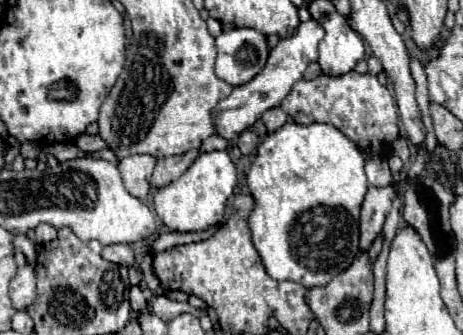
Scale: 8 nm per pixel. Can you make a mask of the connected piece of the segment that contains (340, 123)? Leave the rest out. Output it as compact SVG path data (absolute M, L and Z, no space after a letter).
M351 70L341 76L319 74L315 80L299 80L281 102L281 108L297 124L313 124L313 122L335 124L361 148L365 160L387 156L391 142L397 140L399 136L397 102L373 74L359 74Z

